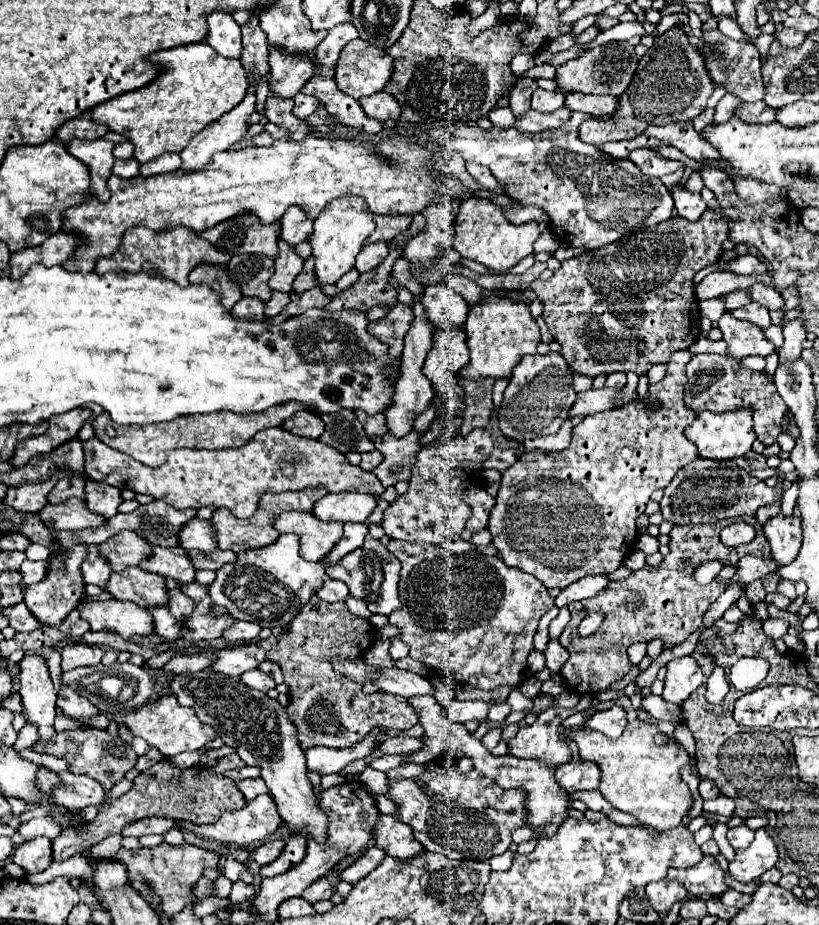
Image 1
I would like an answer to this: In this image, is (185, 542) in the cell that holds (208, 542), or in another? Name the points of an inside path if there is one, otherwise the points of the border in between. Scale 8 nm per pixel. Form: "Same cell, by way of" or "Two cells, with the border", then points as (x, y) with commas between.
Same cell, by way of (196, 542)

